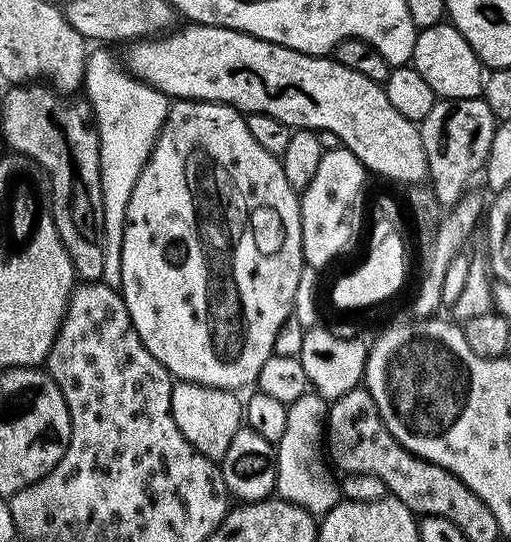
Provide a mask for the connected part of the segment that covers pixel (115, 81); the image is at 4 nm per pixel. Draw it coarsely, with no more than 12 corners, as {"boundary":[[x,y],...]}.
{"boundary":[[98,49],[86,60],[104,192],[101,285],[122,285],[128,200],[172,102]]}

